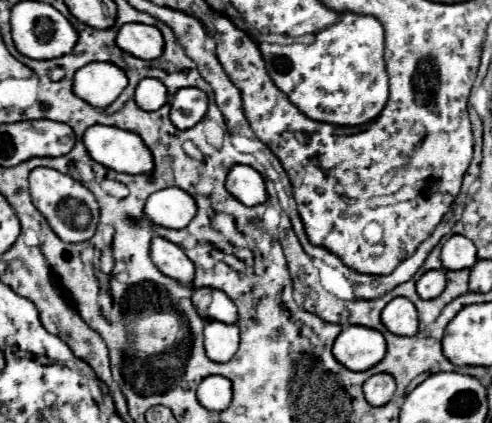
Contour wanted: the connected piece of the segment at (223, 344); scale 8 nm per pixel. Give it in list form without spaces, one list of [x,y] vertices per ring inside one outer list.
[[[208,320],[204,328],[204,348],[206,356],[214,362],[228,362],[238,350],[240,332],[236,324],[224,324],[218,320]]]

